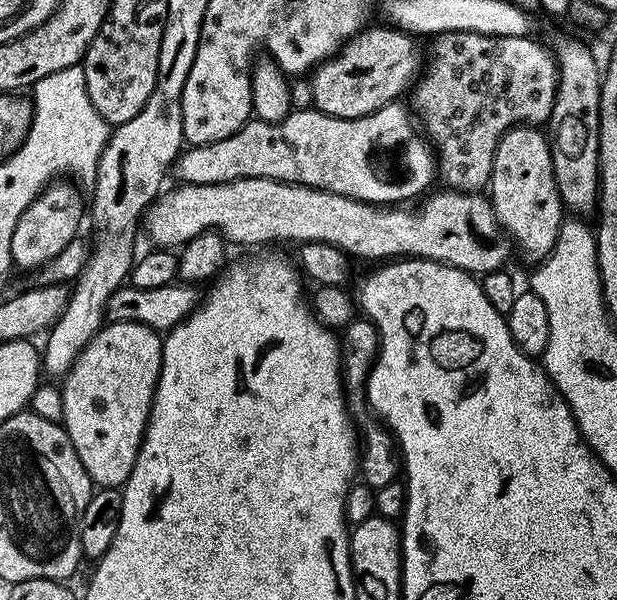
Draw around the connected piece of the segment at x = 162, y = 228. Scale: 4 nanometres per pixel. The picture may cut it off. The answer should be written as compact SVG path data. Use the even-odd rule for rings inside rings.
M242 177L239 181L225 181L215 185L177 186L165 192L144 214L146 233L158 247L182 247L193 237L206 230L231 233L242 245L262 245L265 241L298 241L309 243L320 241L335 245L347 255L355 253L358 257L386 257L389 253L405 255L410 259L443 261L471 275L485 275L493 269L501 269L507 263L505 240L500 238L500 226L494 217L494 209L485 196L457 191L431 192L422 209L410 207L379 207L374 203L353 201L339 193L325 193L322 189L309 189L307 185L291 185L285 181L273 181L267 177Z

